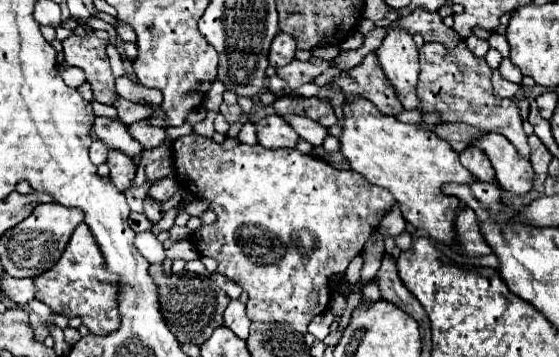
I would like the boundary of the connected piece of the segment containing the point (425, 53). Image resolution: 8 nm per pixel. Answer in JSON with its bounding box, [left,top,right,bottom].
[418,42,530,160]

